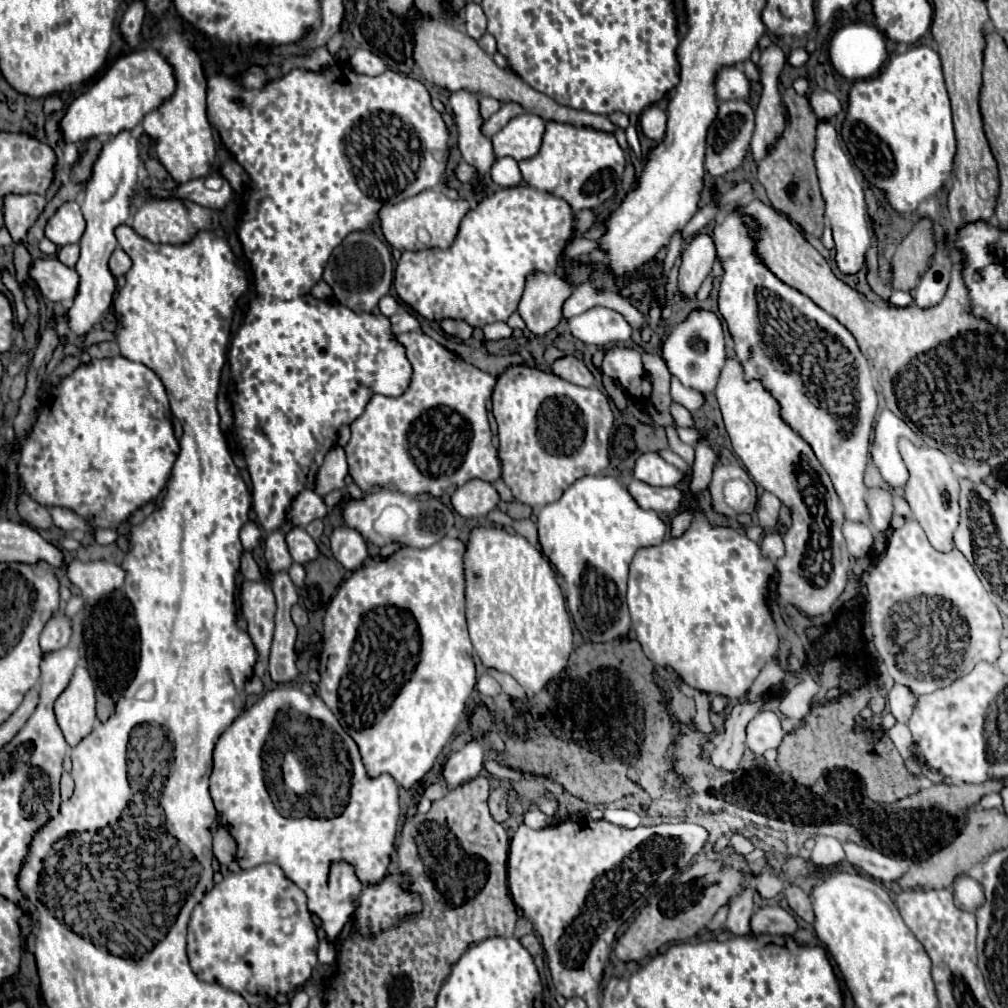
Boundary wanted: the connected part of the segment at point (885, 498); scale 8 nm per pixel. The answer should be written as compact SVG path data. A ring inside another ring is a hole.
M869 489L867 507L871 513L871 525L877 531L887 531L893 517L893 501L891 493L883 489Z

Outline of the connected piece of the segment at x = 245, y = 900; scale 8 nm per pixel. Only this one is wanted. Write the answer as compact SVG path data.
M259 865L227 875L191 913L187 931L187 957L193 973L207 983L217 983L239 993L249 1005L261 1005L279 993L287 995L303 987L317 965L317 929L307 909L305 893L293 885L277 865Z

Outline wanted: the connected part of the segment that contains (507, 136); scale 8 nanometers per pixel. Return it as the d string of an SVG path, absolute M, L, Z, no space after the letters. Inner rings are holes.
M535 113L513 117L499 133L491 137L497 157L513 157L515 161L533 157L541 147L545 121Z

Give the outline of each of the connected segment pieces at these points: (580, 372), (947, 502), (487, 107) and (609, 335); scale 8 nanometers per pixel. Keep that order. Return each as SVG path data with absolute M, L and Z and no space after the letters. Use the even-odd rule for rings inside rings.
M565 355L565 357L555 359L551 369L553 369L555 375L559 375L561 379L565 379L569 383L575 383L575 385L581 385L581 387L591 387L593 385L591 371L585 367L583 361L579 361L573 355Z
M909 441L901 449L901 455L903 455L903 461L911 475L905 485L905 499L911 507L913 519L919 521L929 543L937 551L949 553L953 549L953 533L959 525L959 503L957 503L959 489L957 489L957 477L951 471L949 459L937 449L917 447Z
M481 97L479 103L481 103L481 115L483 115L483 119L489 119L501 107L501 101L497 101L493 97Z
M593 307L569 319L571 333L589 345L615 345L629 341L633 329L625 317L607 307Z

